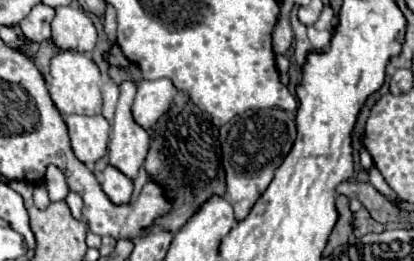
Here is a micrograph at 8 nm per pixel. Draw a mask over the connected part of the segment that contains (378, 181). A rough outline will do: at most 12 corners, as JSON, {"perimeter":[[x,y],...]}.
{"perimeter":[[376,165],[368,169],[370,183],[388,199],[394,191],[386,185]]}

